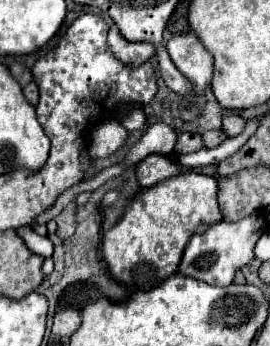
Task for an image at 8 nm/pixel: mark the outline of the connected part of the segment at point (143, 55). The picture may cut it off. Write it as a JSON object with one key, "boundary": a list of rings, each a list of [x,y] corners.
{"boundary":[[[116,25],[110,27],[108,47],[110,47],[112,55],[118,61],[126,63],[128,67],[140,67],[154,55],[154,47],[150,47],[150,43],[124,43]]]}

